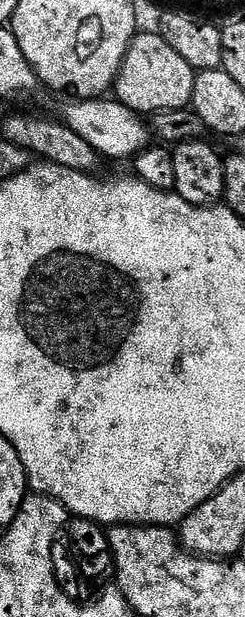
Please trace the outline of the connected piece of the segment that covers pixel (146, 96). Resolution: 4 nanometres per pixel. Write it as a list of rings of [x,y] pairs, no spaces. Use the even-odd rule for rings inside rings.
[[[156,30],[134,35],[121,62],[115,84],[116,102],[142,117],[161,115],[165,111],[183,111],[192,104],[197,75],[165,38]]]

